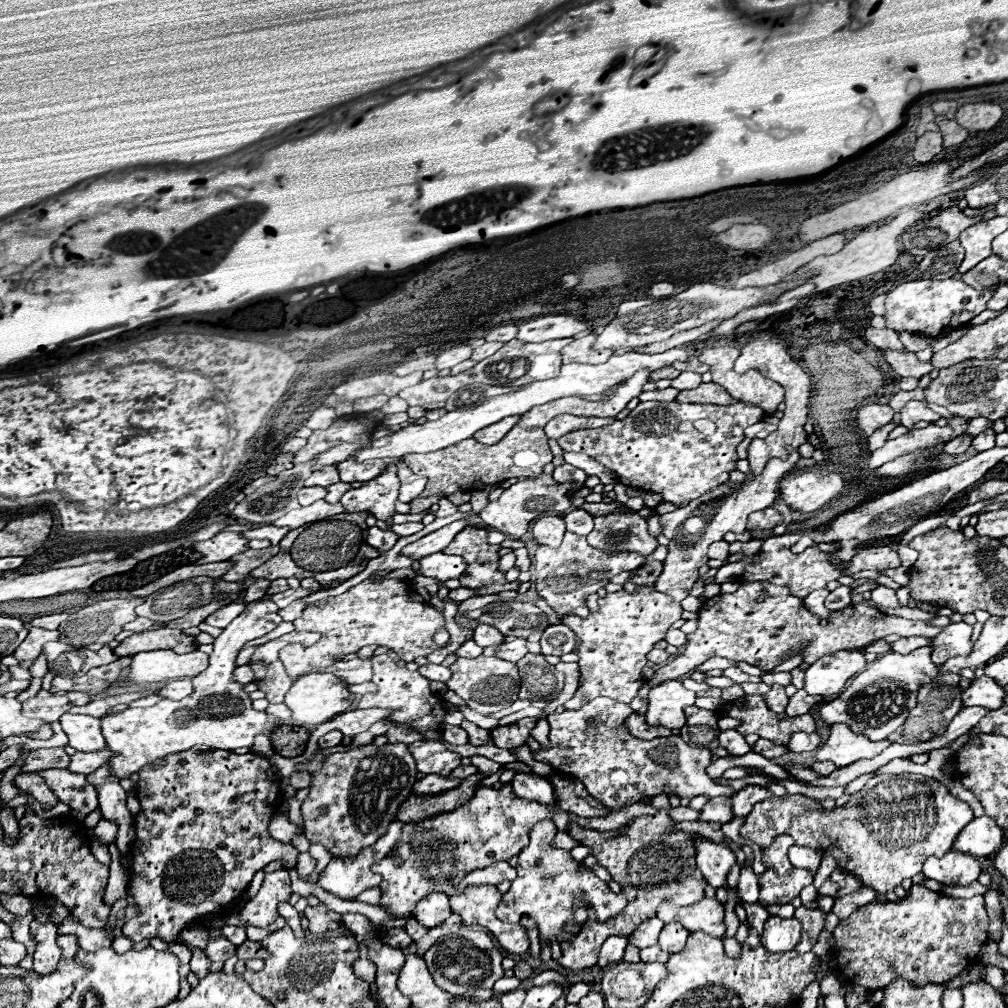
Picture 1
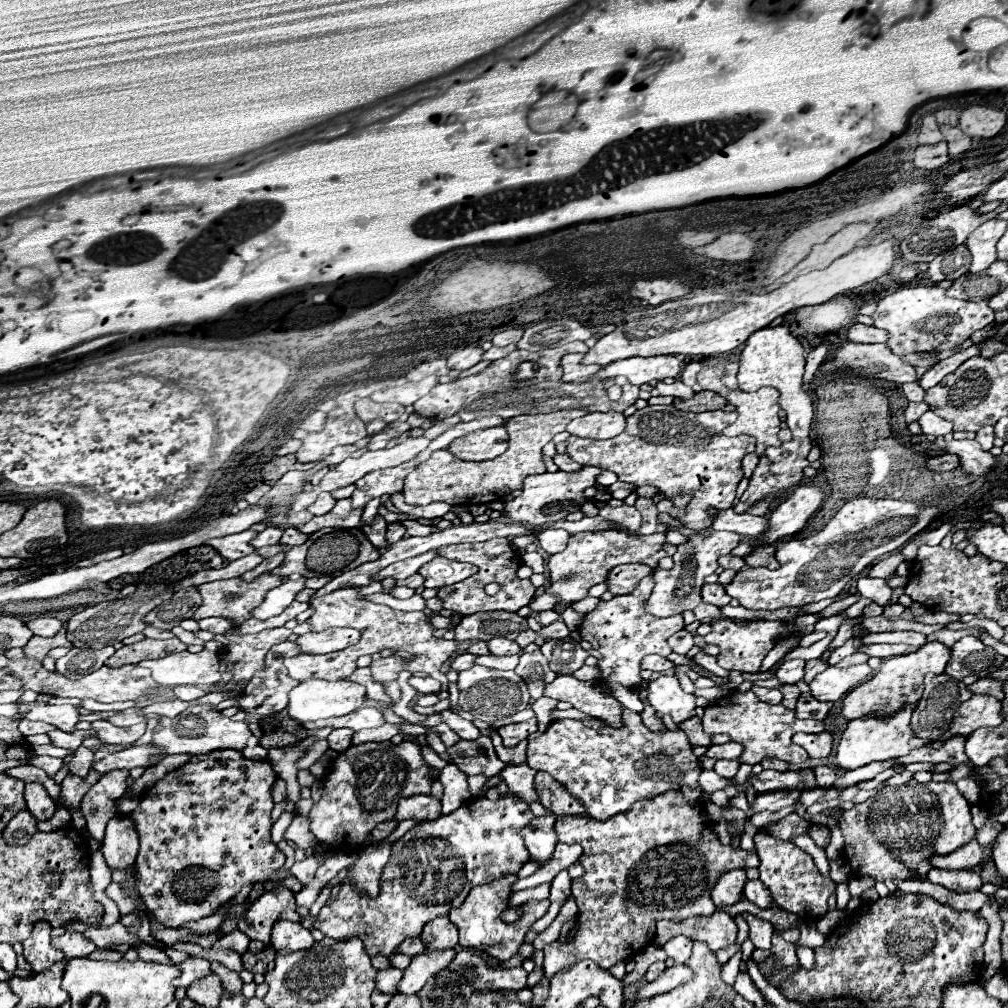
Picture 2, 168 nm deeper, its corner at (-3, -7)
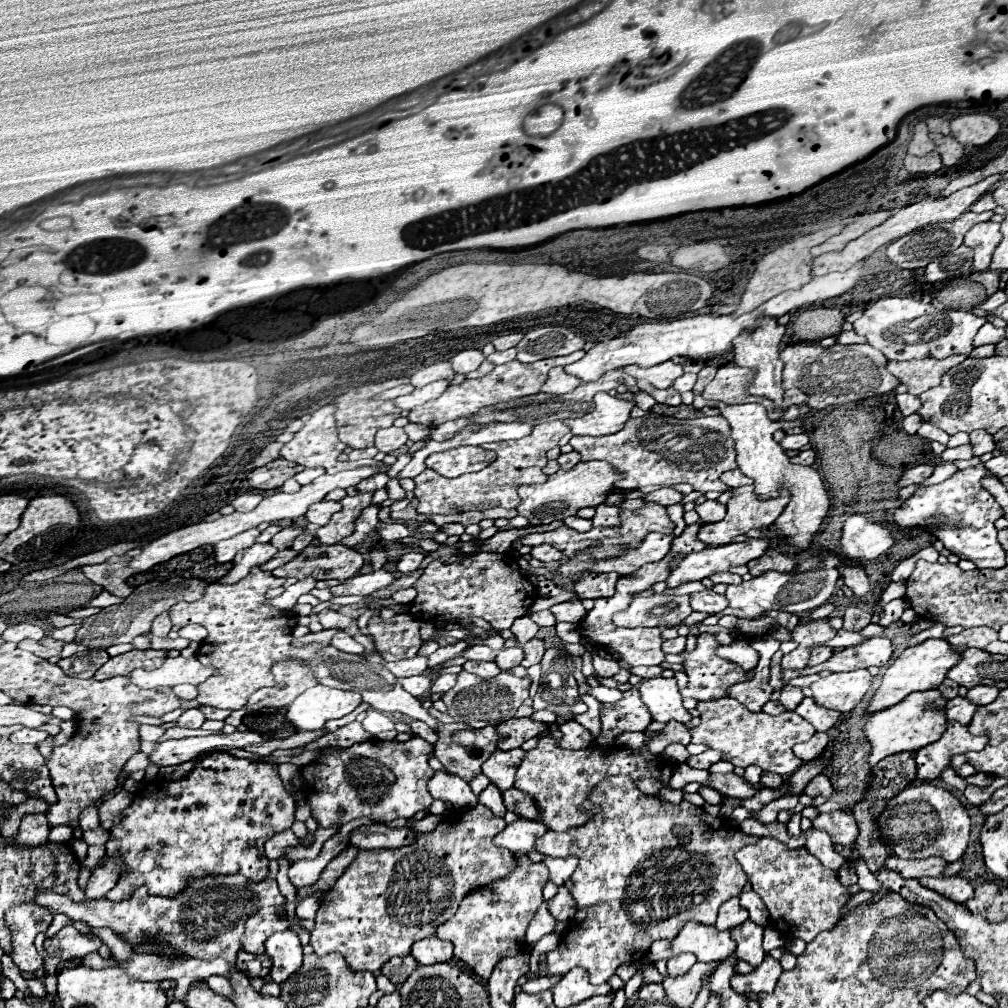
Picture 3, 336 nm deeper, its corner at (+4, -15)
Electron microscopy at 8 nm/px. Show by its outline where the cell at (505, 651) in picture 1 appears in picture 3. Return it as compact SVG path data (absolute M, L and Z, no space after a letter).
M478 660L466 662L464 664L464 670L466 672L472 672L476 676L482 676L482 678L492 678L492 676L498 676L500 674L500 668L494 662L478 662Z

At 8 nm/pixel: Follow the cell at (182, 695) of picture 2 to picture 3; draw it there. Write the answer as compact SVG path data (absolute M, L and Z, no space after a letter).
M180 684L180 686L174 686L172 688L182 700L194 700L198 696L198 686L194 684Z

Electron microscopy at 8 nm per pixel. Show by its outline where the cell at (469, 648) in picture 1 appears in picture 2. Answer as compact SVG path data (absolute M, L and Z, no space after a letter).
M457 654L451 662L451 668L455 668L457 672L467 670L471 666L475 666L475 654Z

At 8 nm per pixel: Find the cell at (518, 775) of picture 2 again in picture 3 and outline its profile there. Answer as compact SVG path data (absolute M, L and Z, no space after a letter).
M516 748L516 750L494 750L492 752L494 758L490 756L484 764L482 764L482 774L490 778L492 784L498 786L500 792L508 790L514 786L514 776L516 776L516 770L524 758L524 750L522 748Z

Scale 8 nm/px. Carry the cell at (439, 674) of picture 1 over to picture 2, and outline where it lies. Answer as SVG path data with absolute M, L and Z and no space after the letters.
M411 676L409 684L417 690L417 692L439 692L441 690L441 682L433 680L431 676Z

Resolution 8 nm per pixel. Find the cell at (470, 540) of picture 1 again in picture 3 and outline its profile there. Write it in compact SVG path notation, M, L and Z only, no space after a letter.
M480 552L458 564L442 564L440 560L432 562L424 574L416 580L414 588L418 596L408 606L408 612L422 622L430 622L438 628L448 622L458 622L464 618L484 618L492 624L494 630L506 630L512 622L528 614L532 602L538 598L536 584L522 576L520 566L512 554Z

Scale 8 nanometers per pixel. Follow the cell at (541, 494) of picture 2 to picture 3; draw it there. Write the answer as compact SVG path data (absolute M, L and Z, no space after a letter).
M602 460L592 462L578 462L572 470L558 470L556 474L548 476L544 484L532 484L532 486L520 486L520 506L516 508L520 516L528 518L532 526L538 524L550 524L554 520L564 520L568 516L574 516L580 508L586 506L598 506L604 504L608 494L614 490L614 484L622 480L624 474Z

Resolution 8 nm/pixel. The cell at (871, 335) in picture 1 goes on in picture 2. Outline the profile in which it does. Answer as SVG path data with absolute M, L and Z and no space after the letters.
M853 324L849 330L847 330L847 338L851 342L863 342L863 344L887 344L887 332L875 328L875 326L865 326L865 324Z

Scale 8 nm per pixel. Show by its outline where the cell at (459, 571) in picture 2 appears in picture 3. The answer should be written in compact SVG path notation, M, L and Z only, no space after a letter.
M416 550L406 552L406 554L402 554L402 556L398 558L396 570L402 572L402 574L410 574L410 572L414 572L414 570L420 568L422 560L424 560L424 554L422 554L422 552L416 552Z

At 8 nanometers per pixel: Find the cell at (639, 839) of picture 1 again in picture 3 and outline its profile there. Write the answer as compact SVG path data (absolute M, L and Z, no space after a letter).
M608 776L596 784L580 810L594 814L584 826L560 834L546 832L534 844L534 848L546 856L572 854L580 858L580 866L572 874L574 888L570 890L578 912L572 920L572 928L564 940L560 940L560 946L546 954L548 974L566 974L580 966L590 974L592 984L604 984L614 976L620 964L644 960L652 942L676 938L686 922L714 924L718 908L728 898L738 896L748 882L734 854L748 844L756 844L758 836L748 836L738 824L708 816L700 806L686 800L680 802L680 806L670 804L640 792L630 776Z

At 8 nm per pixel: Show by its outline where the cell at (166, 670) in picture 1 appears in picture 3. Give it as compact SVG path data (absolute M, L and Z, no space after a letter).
M166 658L164 664L156 670L136 670L130 674L130 680L140 688L158 688L158 686L176 686L176 684L202 684L214 674L212 666L200 664L196 658Z

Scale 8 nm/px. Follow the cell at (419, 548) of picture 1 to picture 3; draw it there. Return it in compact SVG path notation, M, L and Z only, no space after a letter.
M376 570L376 572L368 572L368 574L358 574L354 578L348 578L346 582L330 588L330 592L334 596L348 596L348 594L358 594L358 596L368 596L374 590L380 590L384 586L390 586L396 580L396 574L388 572L388 570Z

